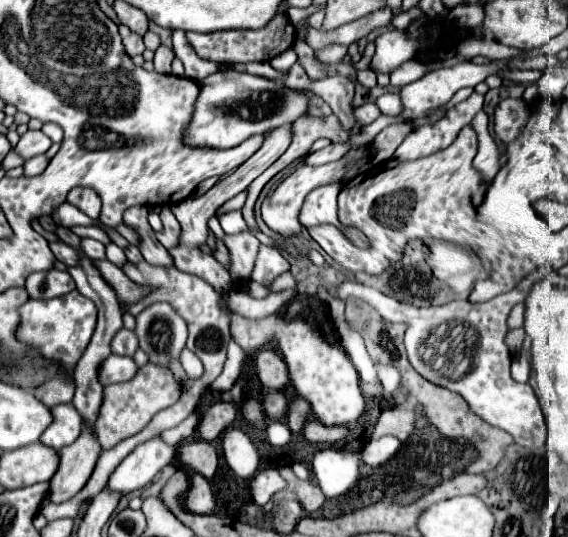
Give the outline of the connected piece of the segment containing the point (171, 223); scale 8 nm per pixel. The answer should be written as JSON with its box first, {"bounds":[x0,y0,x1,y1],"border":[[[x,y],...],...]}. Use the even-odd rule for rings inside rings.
{"bounds":[155,207,181,249],"border":[[[169,207],[163,209],[163,231],[155,233],[157,241],[167,247],[167,249],[173,249],[177,243],[179,243],[179,237],[181,237],[181,225],[179,221],[175,219],[175,215],[171,213]]]}

